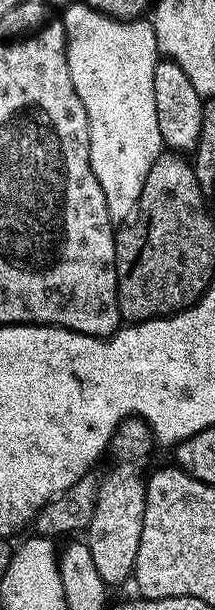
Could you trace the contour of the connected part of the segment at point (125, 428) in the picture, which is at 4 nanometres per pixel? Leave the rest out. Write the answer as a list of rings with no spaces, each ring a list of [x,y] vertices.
[[[126,418],[114,432],[110,443],[112,467],[99,479],[96,487],[96,507],[86,531],[86,541],[94,564],[98,567],[98,576],[102,576],[104,585],[109,588],[120,586],[133,577],[138,560],[138,544],[142,540],[142,520],[146,512],[146,469],[144,465],[152,454],[154,439],[152,430],[141,418]]]

